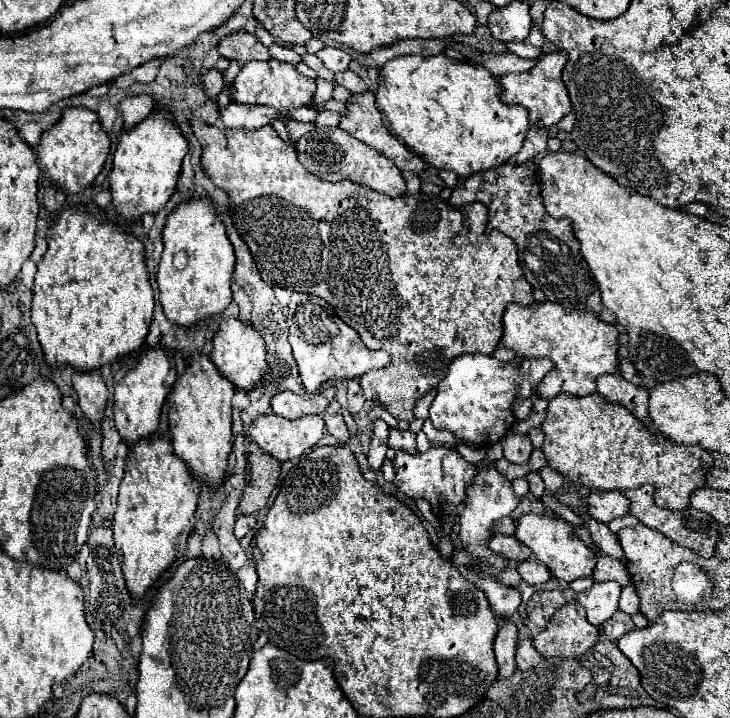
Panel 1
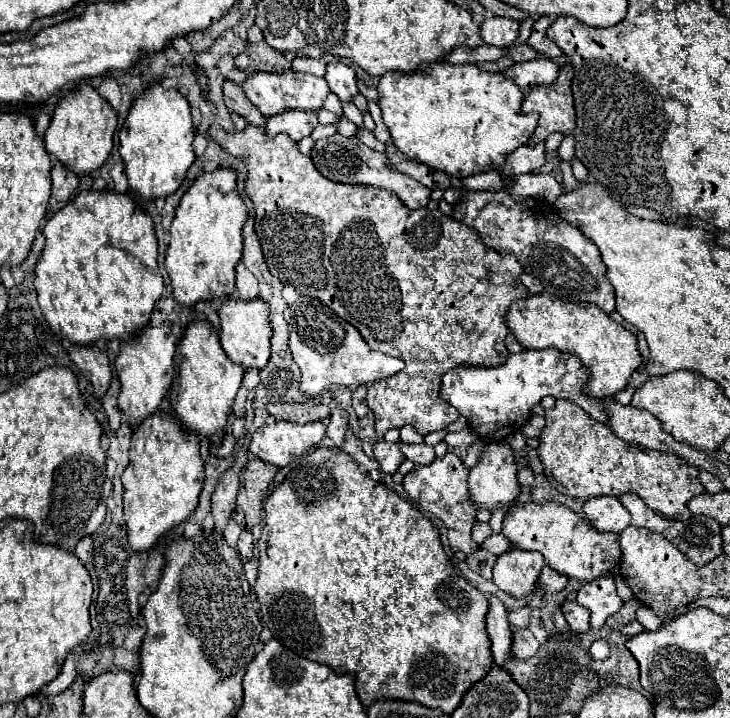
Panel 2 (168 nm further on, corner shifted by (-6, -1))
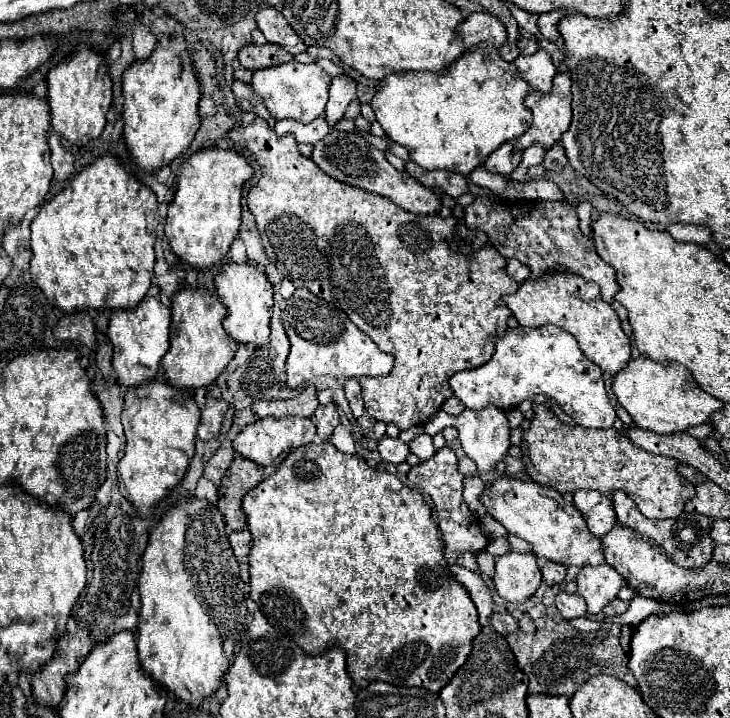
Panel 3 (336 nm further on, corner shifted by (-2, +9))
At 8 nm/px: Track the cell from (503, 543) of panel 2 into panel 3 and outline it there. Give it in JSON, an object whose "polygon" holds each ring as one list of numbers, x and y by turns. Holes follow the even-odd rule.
{"polygon":[[491,538,485,550,497,558,497,556,505,556,505,554,509,554,509,552,511,552,511,546,509,546,507,538]]}

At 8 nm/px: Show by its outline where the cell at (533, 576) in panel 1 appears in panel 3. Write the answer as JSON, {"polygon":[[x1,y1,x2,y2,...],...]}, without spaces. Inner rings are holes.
{"polygon":[[543,562,541,566,541,574,543,574,543,580,547,582,547,586,555,586,555,584,561,584,565,580,565,566,561,564,555,564,555,562]]}

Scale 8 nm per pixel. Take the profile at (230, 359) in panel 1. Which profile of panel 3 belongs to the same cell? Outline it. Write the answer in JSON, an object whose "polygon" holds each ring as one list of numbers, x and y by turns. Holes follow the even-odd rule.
{"polygon":[[227,260,221,272,215,276,217,284,217,294,225,302,229,314,223,322,225,332,243,344,253,344,253,346,265,346,269,342,269,320,271,320,271,310,273,310,273,286,263,270,259,270,255,264,243,262,231,262]]}

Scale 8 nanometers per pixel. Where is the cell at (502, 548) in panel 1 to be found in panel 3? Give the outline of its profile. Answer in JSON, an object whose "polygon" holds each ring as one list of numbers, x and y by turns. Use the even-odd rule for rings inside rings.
{"polygon":[[505,554,495,564,495,590,497,594,513,604,523,604,531,598,543,582,537,558,533,554]]}

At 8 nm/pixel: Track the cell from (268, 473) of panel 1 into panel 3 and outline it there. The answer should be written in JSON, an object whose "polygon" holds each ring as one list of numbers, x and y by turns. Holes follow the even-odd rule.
{"polygon":[[235,456,231,462,221,480,217,496,217,508,223,512,225,522,231,530,245,530,245,512,241,510,241,498,263,478,263,468,249,462,247,458]]}

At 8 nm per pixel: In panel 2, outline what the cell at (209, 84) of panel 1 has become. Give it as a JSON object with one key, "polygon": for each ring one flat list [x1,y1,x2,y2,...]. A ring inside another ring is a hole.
{"polygon":[[229,80,223,82,223,98,225,98,225,106,237,114,241,114,247,122,261,126,263,124,263,116,257,112,257,108,253,108,253,104,249,104,249,100,245,100,245,94,241,92,241,88]]}

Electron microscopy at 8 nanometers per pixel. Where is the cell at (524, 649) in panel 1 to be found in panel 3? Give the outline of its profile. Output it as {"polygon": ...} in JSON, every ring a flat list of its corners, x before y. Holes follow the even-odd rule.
{"polygon":[[493,612,493,616,489,618,489,624,499,632,499,634,511,634,519,630,517,620,509,614,509,612]]}

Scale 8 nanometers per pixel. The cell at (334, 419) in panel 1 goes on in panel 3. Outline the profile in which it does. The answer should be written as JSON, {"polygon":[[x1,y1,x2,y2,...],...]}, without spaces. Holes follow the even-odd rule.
{"polygon":[[327,404,327,406,319,406,315,410,315,426,317,426,317,434,323,440,329,440,329,436,333,434,333,428,339,424,339,414,337,414,337,406,335,404]]}

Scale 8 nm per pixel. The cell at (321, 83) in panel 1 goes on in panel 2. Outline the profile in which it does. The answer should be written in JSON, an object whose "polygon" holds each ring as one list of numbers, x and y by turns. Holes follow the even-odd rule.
{"polygon":[[285,110,281,114,273,114,265,118,265,134,271,138,279,132,285,132,291,140,299,142,303,136,309,136,311,130,317,126,317,110]]}

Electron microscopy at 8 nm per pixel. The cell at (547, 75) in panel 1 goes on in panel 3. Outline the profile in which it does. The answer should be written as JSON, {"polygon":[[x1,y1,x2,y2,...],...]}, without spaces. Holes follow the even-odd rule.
{"polygon":[[559,72,553,80,549,94,531,94,525,98,525,106,531,110,533,120,529,130,517,138,521,150,539,144,543,150,551,150,561,134,569,130,571,124,571,76,569,72]]}

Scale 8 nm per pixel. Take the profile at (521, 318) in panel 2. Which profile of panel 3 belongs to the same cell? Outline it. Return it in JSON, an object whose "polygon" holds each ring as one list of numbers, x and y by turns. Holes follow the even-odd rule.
{"polygon":[[545,272,541,278,527,278,519,290,505,296,507,308,513,312,517,322,527,328,555,324,575,336,583,354,593,360,603,372,617,374,631,358,631,344,627,334,619,326,619,318,609,302,601,300,599,286,583,280,571,272]]}

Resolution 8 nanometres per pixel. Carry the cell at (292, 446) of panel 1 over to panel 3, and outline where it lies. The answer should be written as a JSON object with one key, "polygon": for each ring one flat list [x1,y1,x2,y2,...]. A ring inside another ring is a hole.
{"polygon":[[289,416,283,420,261,418,261,420,245,426,235,436,233,448,243,458,249,458,251,462,259,464,261,468,267,468,267,466,277,466,277,462,279,462,279,458,283,458,283,454,287,456,291,450,313,442,313,438,315,438,315,426,313,426,311,418,299,418,299,416]]}

